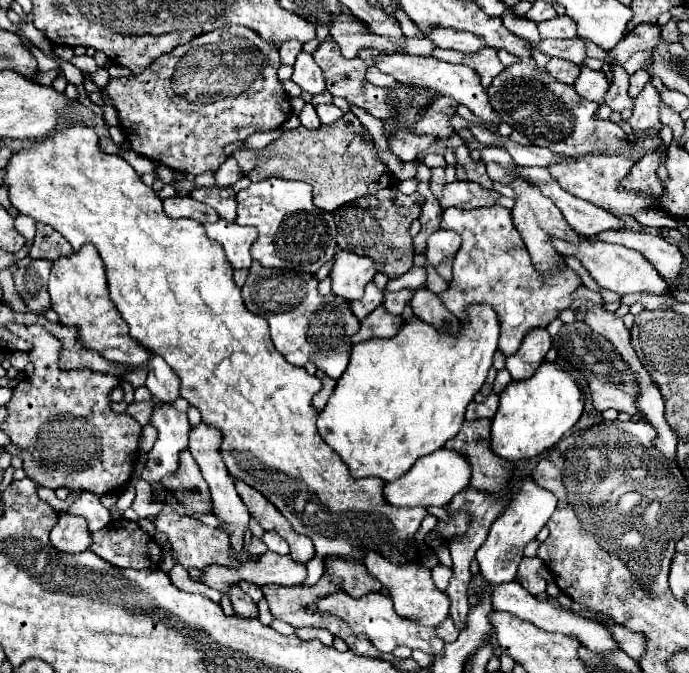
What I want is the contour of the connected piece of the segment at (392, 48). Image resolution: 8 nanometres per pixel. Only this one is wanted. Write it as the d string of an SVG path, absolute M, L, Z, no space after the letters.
M352 14L334 16L334 26L330 34L334 42L340 46L344 58L354 58L362 48L376 48L388 54L396 52L396 42L374 34L366 22Z

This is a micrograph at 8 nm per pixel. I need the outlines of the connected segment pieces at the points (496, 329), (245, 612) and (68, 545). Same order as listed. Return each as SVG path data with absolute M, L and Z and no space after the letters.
M472 304L466 310L466 318L460 334L452 336L442 334L434 326L428 326L428 322L420 322L420 318L412 316L400 324L400 330L392 338L372 338L352 348L348 368L318 416L318 432L346 462L354 478L376 476L384 482L392 482L406 474L418 458L440 450L446 440L458 434L466 406L486 380L500 336L500 324L492 306Z
M232 586L230 594L232 594L232 606L234 606L236 616L240 616L240 618L258 618L258 606L238 586Z
M60 514L58 524L50 532L50 542L60 552L78 554L88 550L88 546L92 544L92 538L84 518L72 516L72 514Z

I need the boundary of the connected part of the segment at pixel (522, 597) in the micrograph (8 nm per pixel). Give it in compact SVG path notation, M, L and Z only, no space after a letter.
M508 582L508 584L500 584L500 586L490 586L492 592L490 592L490 602L492 602L492 608L494 610L500 610L500 612L508 612L508 614L514 614L514 616L520 616L522 620L528 620L532 624L536 624L538 628L542 630L548 630L548 632L560 632L560 634L566 634L566 636L574 636L578 638L586 648L594 650L594 652L610 652L614 648L618 648L618 644L610 638L610 632L594 622L594 620L588 620L588 618L582 618L582 616L576 616L574 612L570 610L560 610L556 604L548 602L548 600L542 600L538 602L528 590L524 590L520 584L516 582Z

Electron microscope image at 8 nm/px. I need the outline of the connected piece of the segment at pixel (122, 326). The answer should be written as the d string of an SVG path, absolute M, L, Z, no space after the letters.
M84 244L80 252L68 258L54 260L50 282L48 282L48 294L52 300L52 310L60 316L60 324L78 328L78 340L84 348L96 350L108 360L132 366L134 370L126 374L126 380L133 388L145 385L148 374L146 362L150 358L150 352L128 334L128 324L120 318L120 312L110 300L104 262L100 260L92 244Z

